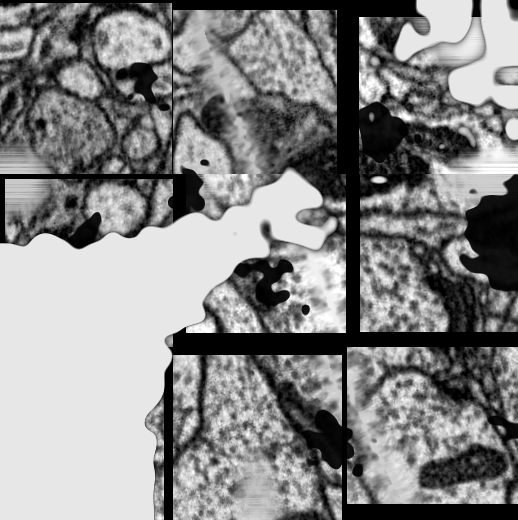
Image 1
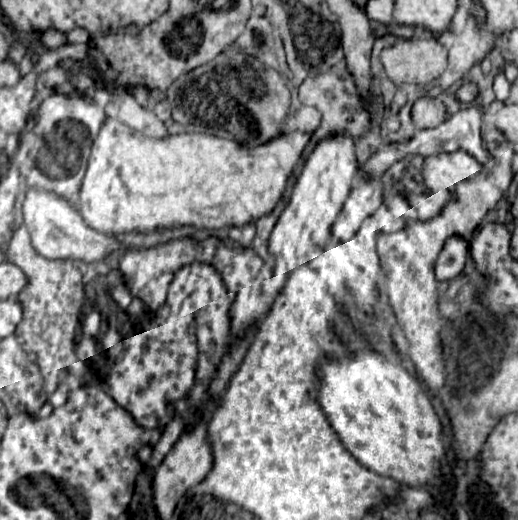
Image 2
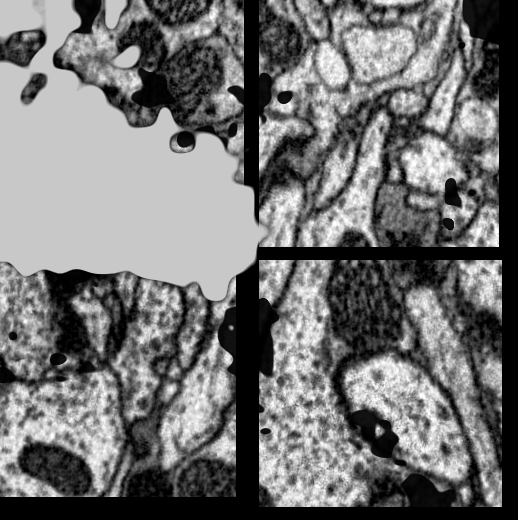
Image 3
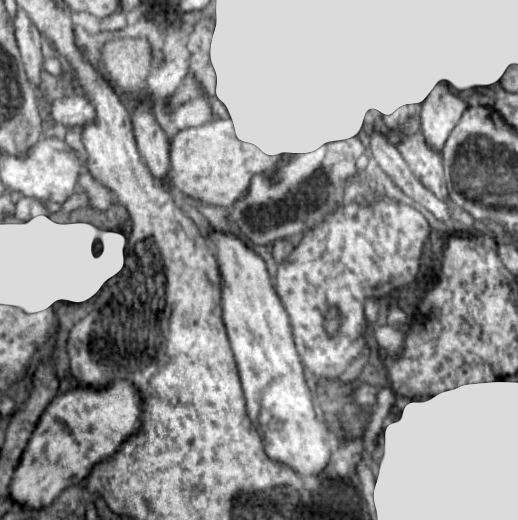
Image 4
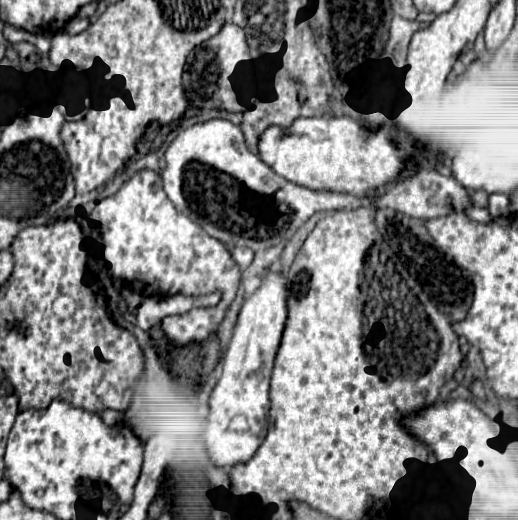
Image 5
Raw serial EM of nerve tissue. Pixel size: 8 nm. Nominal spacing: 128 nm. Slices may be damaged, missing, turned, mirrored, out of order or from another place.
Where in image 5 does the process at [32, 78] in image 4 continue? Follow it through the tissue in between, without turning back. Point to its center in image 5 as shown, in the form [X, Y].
[497, 29]

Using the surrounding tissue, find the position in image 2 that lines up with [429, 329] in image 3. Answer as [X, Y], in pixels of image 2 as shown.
[427, 350]

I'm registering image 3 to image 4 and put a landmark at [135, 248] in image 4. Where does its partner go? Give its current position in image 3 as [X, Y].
[362, 234]

